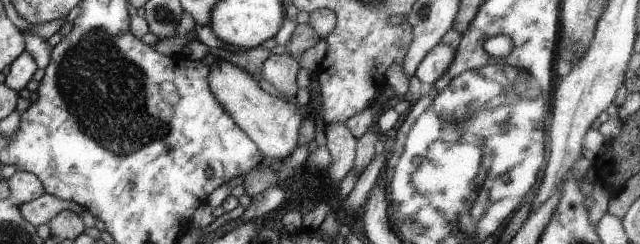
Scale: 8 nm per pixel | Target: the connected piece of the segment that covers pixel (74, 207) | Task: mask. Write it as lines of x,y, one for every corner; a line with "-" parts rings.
45,193
18,206
23,219
27,223
31,223
35,228
38,225
46,224
59,211
70,210
79,216
81,211
84,211
84,208
81,205
77,205
74,201
59,199

